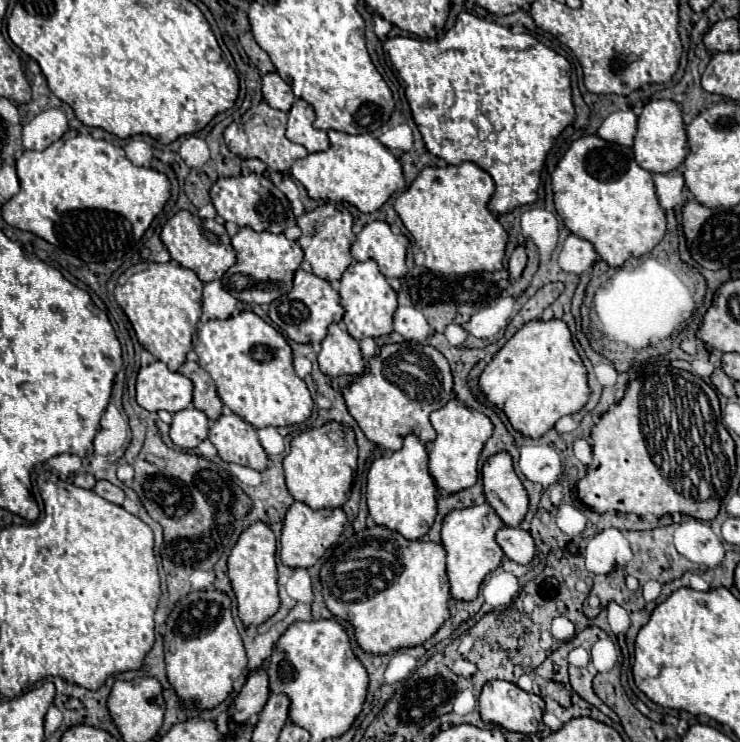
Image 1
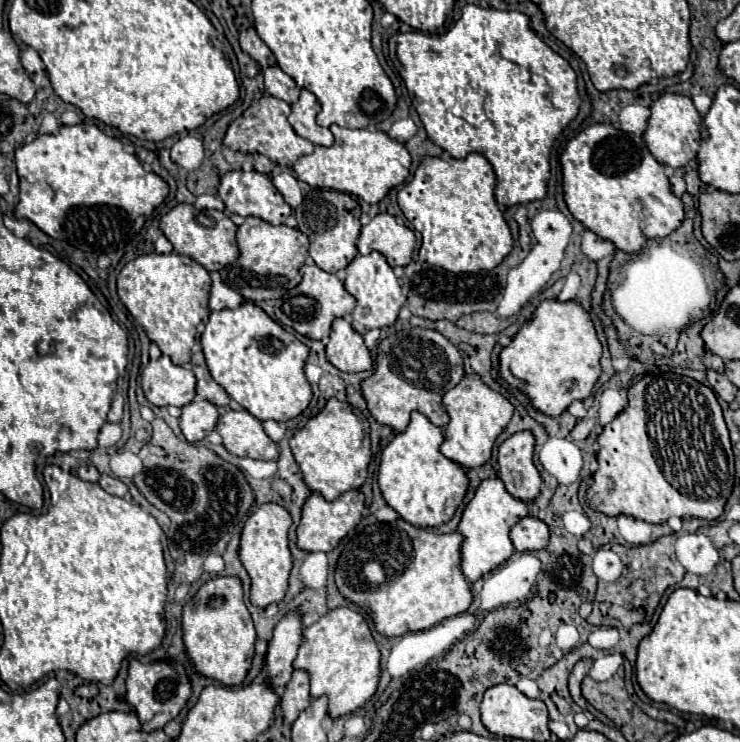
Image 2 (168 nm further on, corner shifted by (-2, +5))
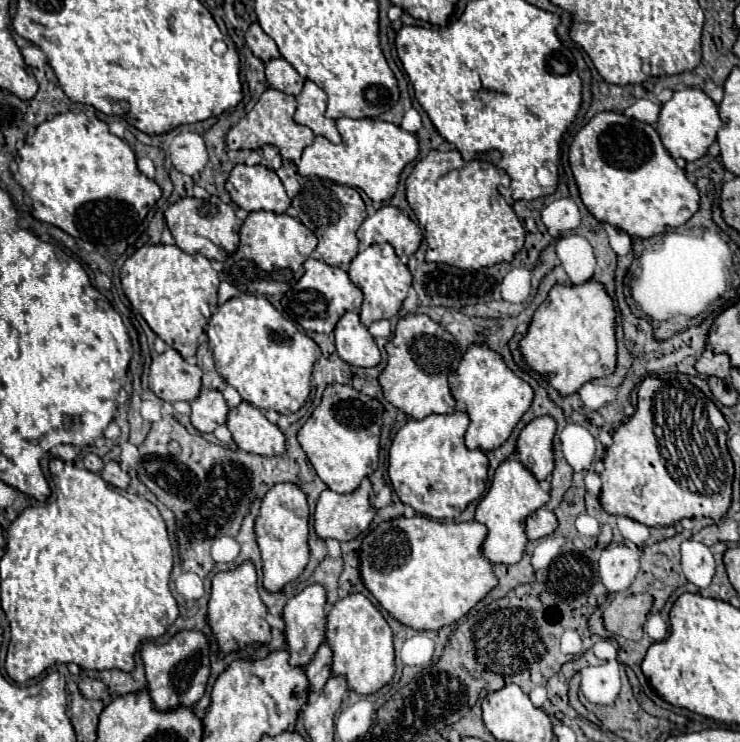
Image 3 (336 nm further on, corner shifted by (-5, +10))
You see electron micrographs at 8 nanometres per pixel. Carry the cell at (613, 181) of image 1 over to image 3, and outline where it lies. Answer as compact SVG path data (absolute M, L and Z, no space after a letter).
M601 112L581 128L569 148L569 164L587 210L599 220L613 224L633 238L651 238L667 228L685 224L699 210L699 190L687 180L685 170L665 150L655 126L627 118L621 112Z

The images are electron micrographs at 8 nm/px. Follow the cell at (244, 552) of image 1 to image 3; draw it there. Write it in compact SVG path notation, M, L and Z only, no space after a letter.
M291 482L275 484L261 500L255 532L263 558L263 586L269 592L279 592L285 584L293 582L309 562L309 504L305 492Z

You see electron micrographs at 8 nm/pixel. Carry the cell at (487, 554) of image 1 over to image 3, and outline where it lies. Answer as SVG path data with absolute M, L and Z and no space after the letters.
M515 458L505 460L497 468L491 488L487 490L475 512L475 520L489 528L489 534L483 542L485 558L495 564L517 564L529 542L525 534L525 518L535 510L539 510L541 506L545 506L549 498L551 498L549 488L543 488L541 482L535 478L535 474L525 464L521 464Z

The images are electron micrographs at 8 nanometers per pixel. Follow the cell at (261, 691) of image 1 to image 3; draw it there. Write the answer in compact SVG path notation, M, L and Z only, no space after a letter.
M311 584L305 590L301 590L297 596L293 596L285 610L283 610L283 620L285 620L285 638L287 638L287 646L289 646L289 654L291 654L291 664L295 660L295 666L307 666L307 662L315 656L317 648L323 644L325 640L325 604L327 604L327 592L323 584Z

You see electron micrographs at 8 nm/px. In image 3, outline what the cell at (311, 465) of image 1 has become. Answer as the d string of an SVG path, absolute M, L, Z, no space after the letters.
M329 384L325 388L321 404L301 426L297 438L327 488L339 494L349 494L365 476L371 476L377 470L383 412L383 404L377 398L361 394L353 386Z

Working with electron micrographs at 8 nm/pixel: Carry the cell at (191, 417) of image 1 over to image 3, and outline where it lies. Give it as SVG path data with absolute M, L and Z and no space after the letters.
M203 388L199 398L191 402L191 422L199 432L213 432L227 422L229 406L219 390Z

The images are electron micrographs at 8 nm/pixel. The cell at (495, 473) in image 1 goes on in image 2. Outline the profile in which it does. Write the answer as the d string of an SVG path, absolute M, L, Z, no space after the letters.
M530 431L514 433L498 447L498 477L504 481L508 493L524 503L530 503L540 493L540 483L542 483L540 473L532 463L532 451L534 451L534 437Z

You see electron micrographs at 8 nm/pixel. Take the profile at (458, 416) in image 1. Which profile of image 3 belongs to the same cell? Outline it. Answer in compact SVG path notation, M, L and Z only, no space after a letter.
M471 344L471 348L467 348L457 372L449 376L449 386L457 404L471 418L471 424L465 434L465 444L471 450L481 448L489 452L499 448L511 436L513 428L533 400L531 386L507 366L505 358L499 352L487 348L487 344Z

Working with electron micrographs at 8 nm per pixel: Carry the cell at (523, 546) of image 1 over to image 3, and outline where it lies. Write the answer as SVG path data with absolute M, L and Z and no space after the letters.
M539 508L537 512L527 516L527 538L529 540L539 540L545 538L549 534L553 534L557 528L557 516L547 510L547 508Z

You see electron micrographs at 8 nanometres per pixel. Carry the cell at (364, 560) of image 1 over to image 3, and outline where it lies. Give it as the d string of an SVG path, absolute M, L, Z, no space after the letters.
M421 514L413 518L401 516L379 524L373 532L365 536L361 544L361 576L371 594L379 600L379 604L401 624L415 630L439 630L467 614L481 598L485 598L497 586L493 564L481 552L485 538L487 526L477 520L437 522Z

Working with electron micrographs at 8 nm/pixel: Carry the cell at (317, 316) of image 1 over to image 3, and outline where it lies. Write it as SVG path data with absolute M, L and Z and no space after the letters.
M309 258L303 266L305 266L305 274L287 294L283 294L281 306L287 314L287 318L293 320L295 324L303 326L305 330L329 334L329 332L333 332L335 324L339 322L339 318L345 312L349 312L349 310L357 312L361 308L363 292L349 280L345 270L329 266L323 260Z

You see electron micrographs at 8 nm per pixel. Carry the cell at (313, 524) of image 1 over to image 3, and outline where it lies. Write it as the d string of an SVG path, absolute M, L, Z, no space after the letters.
M363 478L361 486L355 492L351 492L351 494L337 494L337 492L333 492L329 488L323 490L321 496L319 496L319 500L317 500L317 508L315 508L315 516L313 516L317 536L323 538L323 540L335 538L339 542L355 540L373 522L375 508L373 508L371 498L373 498L373 488L371 488L369 478Z

